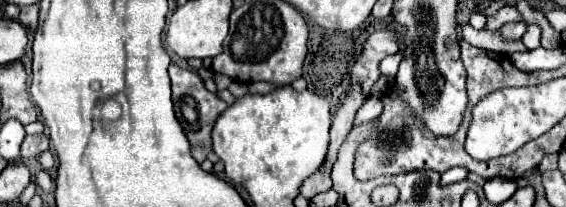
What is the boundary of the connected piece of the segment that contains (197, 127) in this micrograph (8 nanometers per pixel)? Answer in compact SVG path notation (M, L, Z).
M169 65L169 77L171 77L171 89L173 89L173 103L175 103L175 115L191 143L191 155L197 163L203 163L207 153L211 151L211 129L215 119L225 111L227 103L221 101L215 93L209 93L201 81L201 77L193 71L181 69L177 65Z

